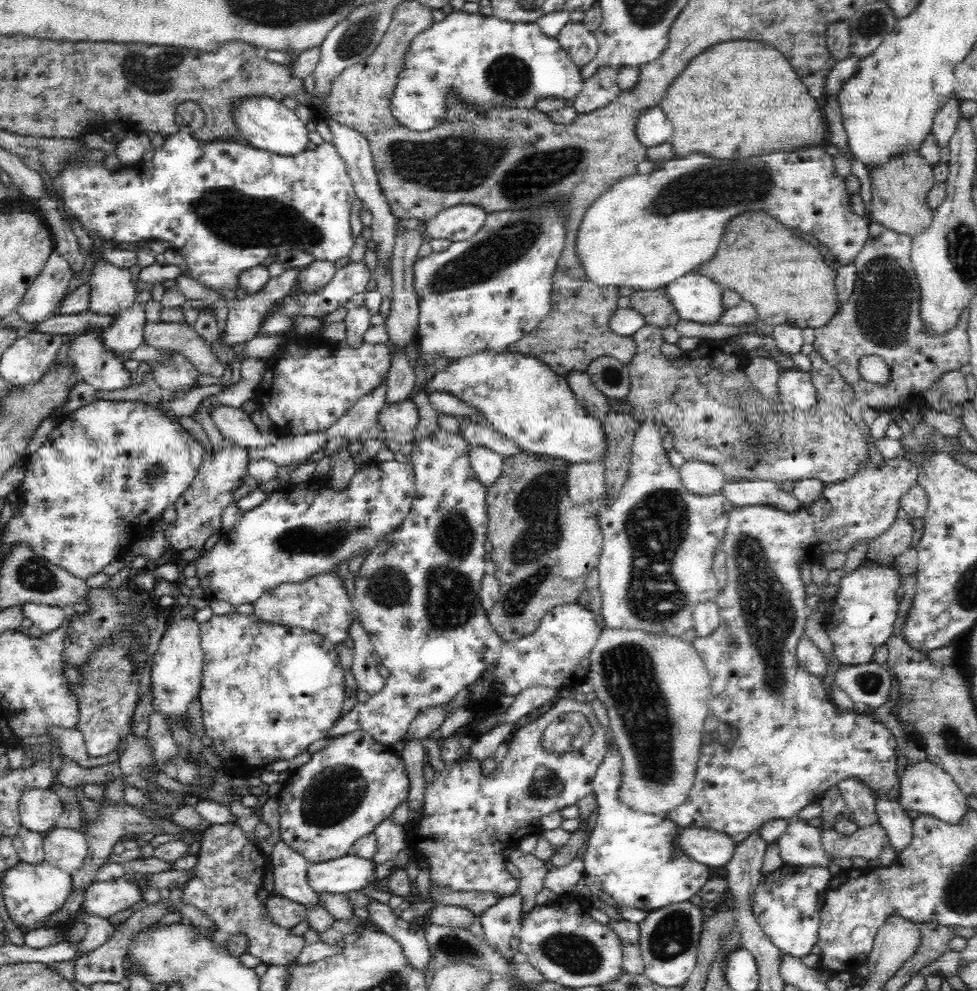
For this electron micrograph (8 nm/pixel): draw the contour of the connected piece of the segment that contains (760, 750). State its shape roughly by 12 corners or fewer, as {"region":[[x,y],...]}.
{"region":[[860,462],[815,503],[733,507],[709,714],[679,828],[736,846],[897,744],[798,663],[803,562],[868,546],[919,469]]}

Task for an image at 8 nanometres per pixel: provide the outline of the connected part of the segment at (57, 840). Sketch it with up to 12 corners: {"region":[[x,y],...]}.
{"region":[[83,830],[43,835],[45,861],[71,874],[87,855]]}

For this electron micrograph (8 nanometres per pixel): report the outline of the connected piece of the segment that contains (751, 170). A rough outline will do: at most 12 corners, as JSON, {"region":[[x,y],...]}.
{"region":[[823,146],[616,181],[588,281],[656,290],[764,211],[850,266],[869,236]]}

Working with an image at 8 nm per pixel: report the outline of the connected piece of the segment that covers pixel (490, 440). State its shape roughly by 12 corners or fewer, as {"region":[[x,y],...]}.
{"region":[[460,419],[461,435],[507,457],[521,450],[492,428],[481,427],[470,419]]}

